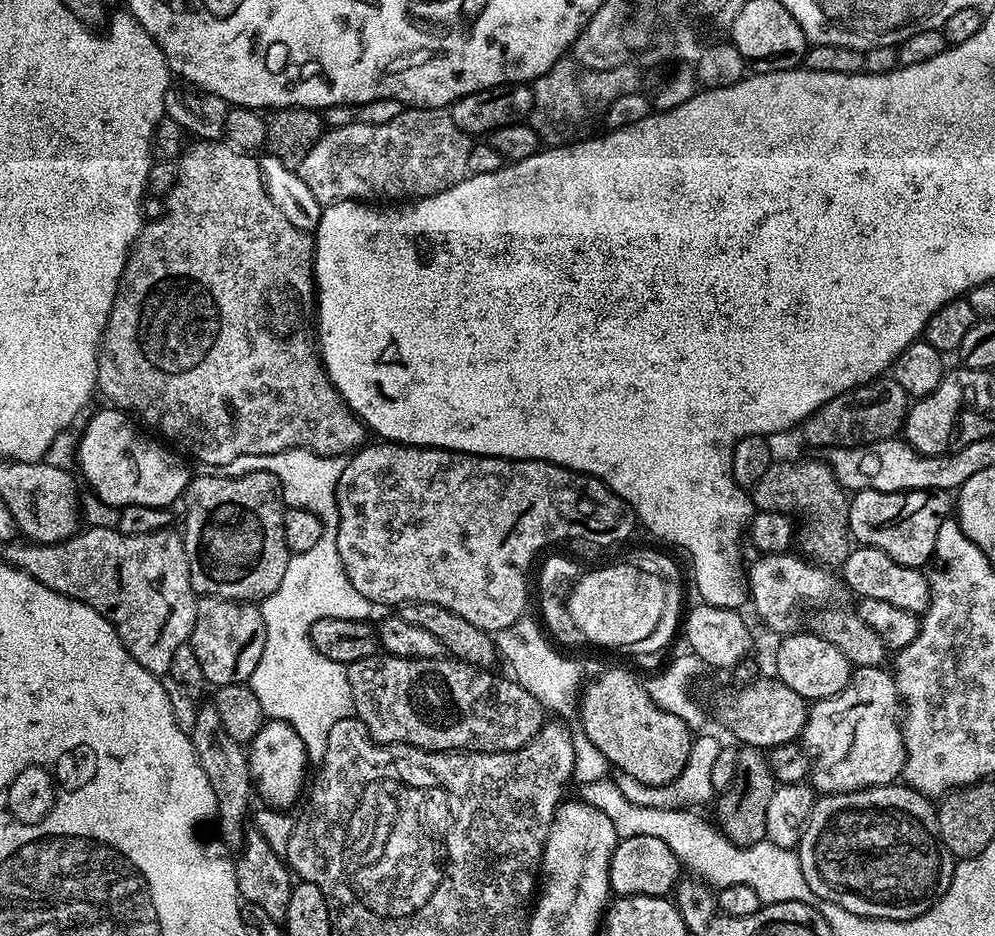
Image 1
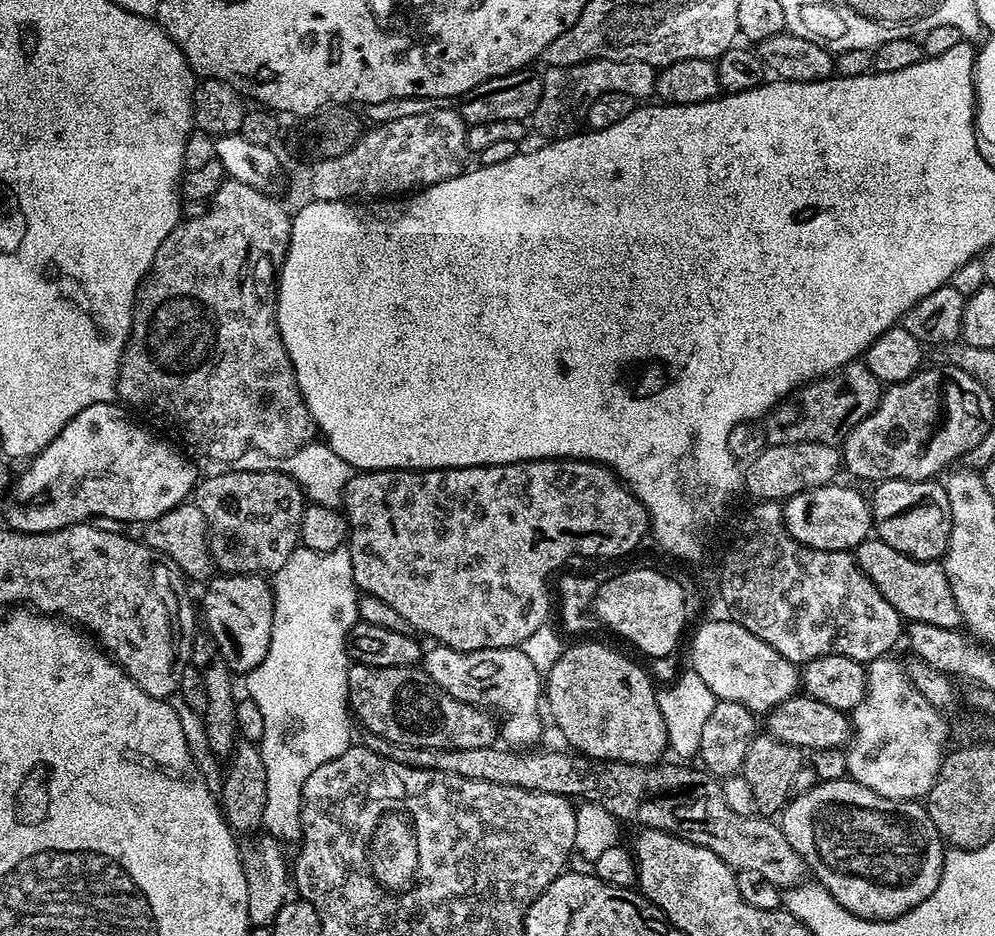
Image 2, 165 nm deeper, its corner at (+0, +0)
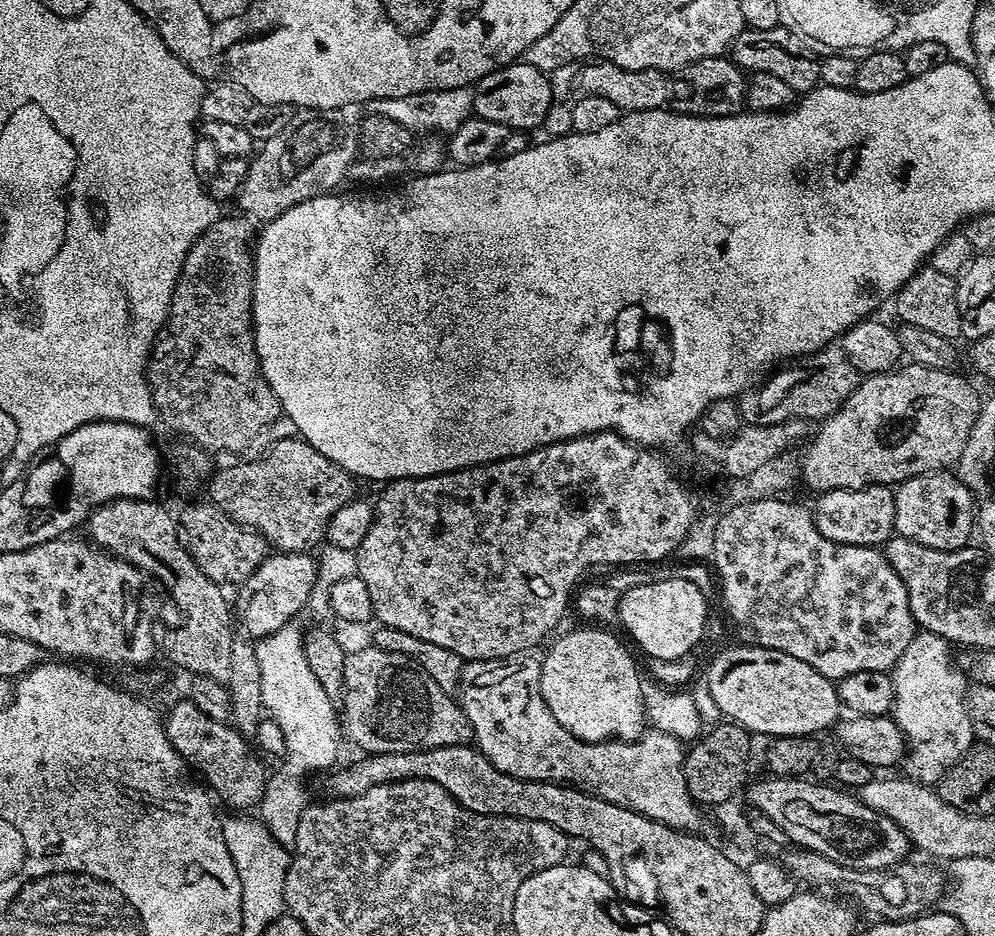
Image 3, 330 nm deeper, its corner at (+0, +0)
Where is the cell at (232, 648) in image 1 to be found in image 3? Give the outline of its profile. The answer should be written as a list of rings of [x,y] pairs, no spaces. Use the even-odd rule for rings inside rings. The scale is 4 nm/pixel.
[[[282,552],[269,554],[257,569],[235,589],[234,616],[252,638],[263,638],[293,623],[296,615],[309,603],[312,585],[316,582],[315,555],[307,552]]]

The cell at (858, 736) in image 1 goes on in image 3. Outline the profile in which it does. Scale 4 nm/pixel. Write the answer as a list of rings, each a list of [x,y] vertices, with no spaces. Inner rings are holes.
[[[923,630],[917,631],[916,637],[902,650],[902,658],[890,669],[892,686],[896,695],[896,702],[892,705],[891,715],[896,725],[902,730],[906,741],[906,759],[902,768],[907,775],[920,784],[935,785],[946,769],[954,766],[964,756],[969,748],[973,747],[972,718],[969,705],[966,703],[966,693],[970,684],[962,673],[956,669],[952,661],[950,645],[938,634],[930,634]]]

